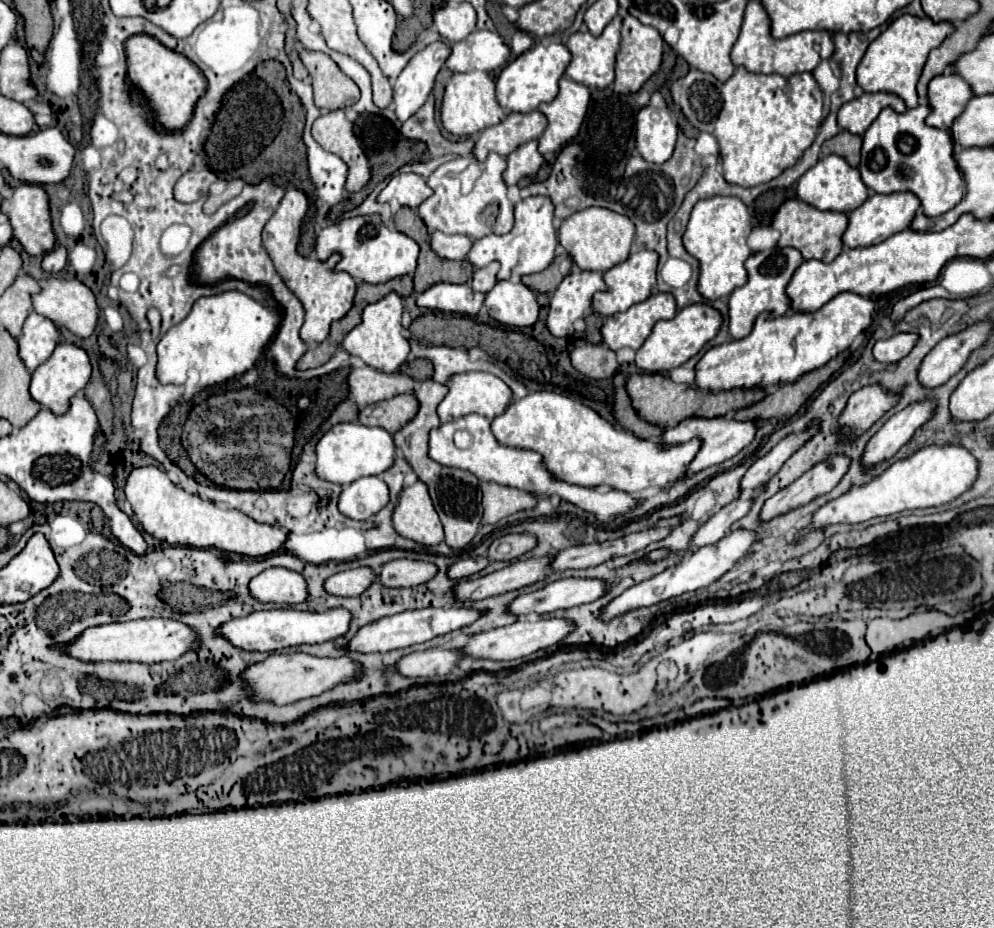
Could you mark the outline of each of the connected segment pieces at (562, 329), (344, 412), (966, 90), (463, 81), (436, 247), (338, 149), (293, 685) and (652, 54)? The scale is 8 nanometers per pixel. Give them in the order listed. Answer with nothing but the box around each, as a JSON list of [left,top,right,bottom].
[[546,270,604,336],[326,400,358,422],[926,74,972,130],[440,72,506,136],[430,232,472,260],[312,110,370,190],[242,652,362,704],[614,14,662,94]]

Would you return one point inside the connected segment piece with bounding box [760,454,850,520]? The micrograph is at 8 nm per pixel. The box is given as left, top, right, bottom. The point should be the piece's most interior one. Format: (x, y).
(822, 477)

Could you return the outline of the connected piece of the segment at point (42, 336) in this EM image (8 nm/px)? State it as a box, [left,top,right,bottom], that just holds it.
[18,312,58,372]

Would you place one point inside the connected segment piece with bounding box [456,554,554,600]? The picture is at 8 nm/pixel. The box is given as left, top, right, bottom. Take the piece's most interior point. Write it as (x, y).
(523, 573)

